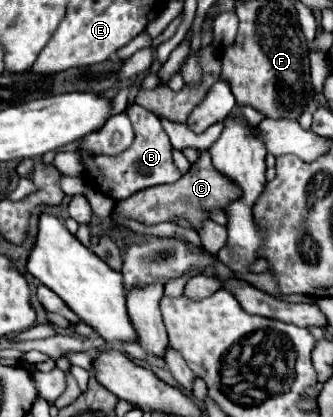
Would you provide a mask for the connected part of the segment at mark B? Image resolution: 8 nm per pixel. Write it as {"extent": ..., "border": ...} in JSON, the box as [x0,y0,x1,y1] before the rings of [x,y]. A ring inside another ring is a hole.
{"extent":[82,104,180,202],"border":[[[138,104],[130,106],[128,116],[136,134],[130,150],[118,156],[90,156],[82,152],[82,160],[88,170],[86,178],[90,180],[90,184],[116,202],[132,196],[138,190],[158,186],[158,184],[170,184],[180,178],[180,172],[172,164],[172,144],[170,144],[170,138],[166,136],[166,130],[162,128],[160,118]]]}

